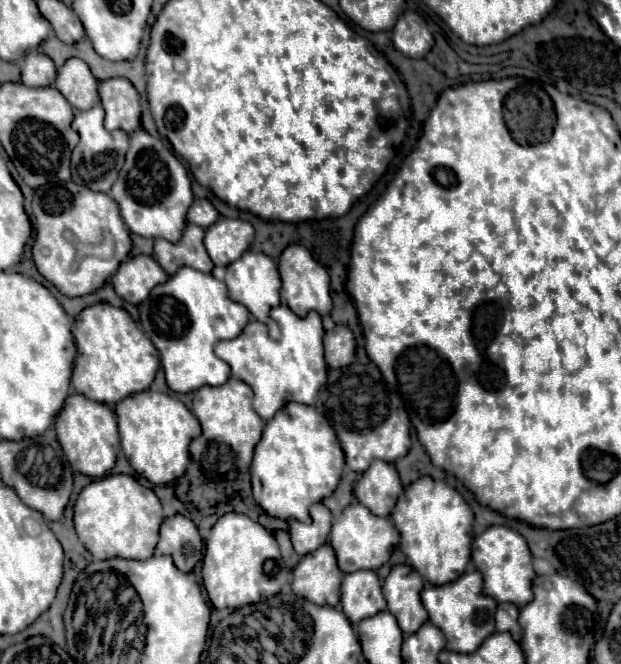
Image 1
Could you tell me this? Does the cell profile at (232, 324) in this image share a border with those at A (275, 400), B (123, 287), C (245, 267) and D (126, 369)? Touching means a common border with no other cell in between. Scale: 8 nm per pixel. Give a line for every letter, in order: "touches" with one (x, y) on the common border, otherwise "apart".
A: touches (228, 339)
B: touches (151, 289)
C: touches (235, 300)
D: touches (151, 342)

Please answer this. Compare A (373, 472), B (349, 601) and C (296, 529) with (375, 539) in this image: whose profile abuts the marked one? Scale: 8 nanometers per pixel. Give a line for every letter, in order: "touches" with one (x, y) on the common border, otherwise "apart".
A: touches (370, 510)
B: touches (360, 570)
C: touches (330, 529)

